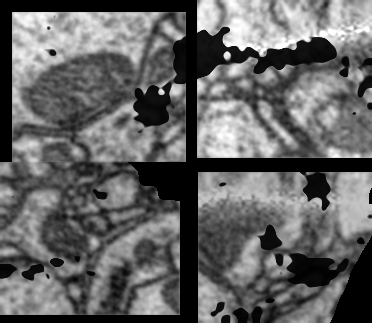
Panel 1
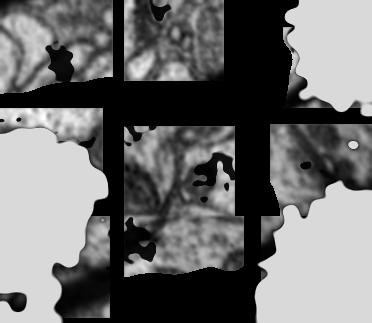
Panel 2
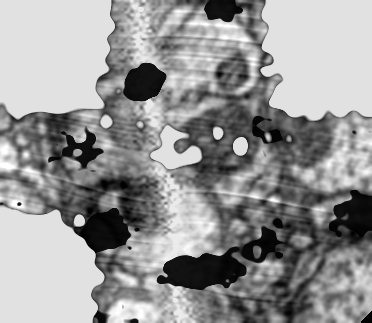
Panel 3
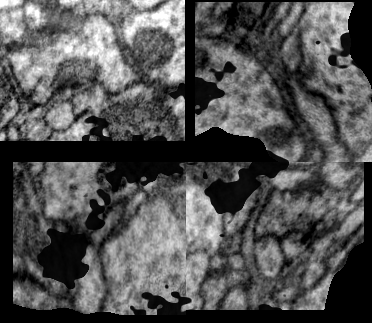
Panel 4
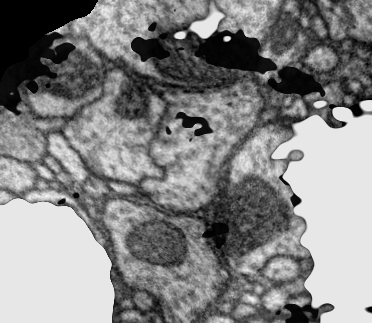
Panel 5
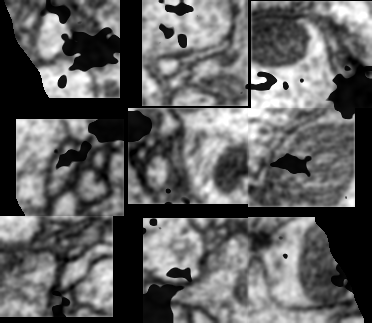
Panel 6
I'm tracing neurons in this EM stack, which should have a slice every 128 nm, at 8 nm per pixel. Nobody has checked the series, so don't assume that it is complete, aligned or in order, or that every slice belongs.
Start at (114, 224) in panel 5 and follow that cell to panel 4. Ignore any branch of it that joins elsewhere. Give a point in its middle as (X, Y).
(77, 50)

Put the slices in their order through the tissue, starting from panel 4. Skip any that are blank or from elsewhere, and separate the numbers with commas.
4, 3, 2, 5, 1, 6

